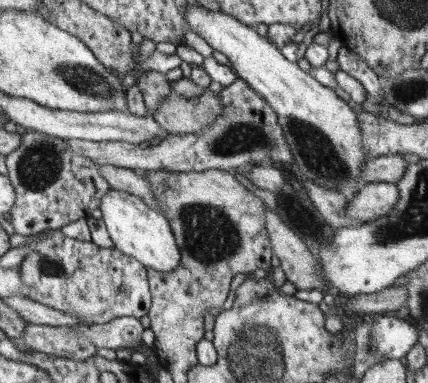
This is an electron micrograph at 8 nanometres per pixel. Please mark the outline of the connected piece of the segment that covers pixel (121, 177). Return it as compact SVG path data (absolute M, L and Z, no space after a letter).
M99 165L99 173L103 175L103 179L109 181L111 189L125 191L129 195L139 195L151 209L159 211L159 203L157 203L157 197L153 195L153 189L149 187L147 179L139 177L135 171L121 169L115 165Z

